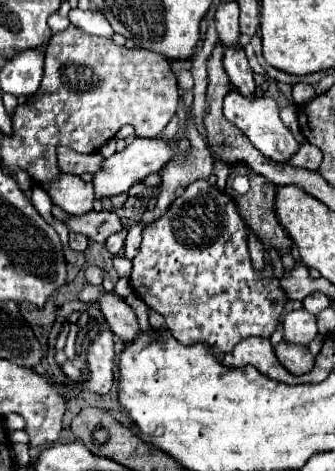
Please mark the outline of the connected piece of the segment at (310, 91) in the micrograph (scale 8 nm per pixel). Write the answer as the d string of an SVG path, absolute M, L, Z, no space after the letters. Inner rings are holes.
M298 83L298 85L294 85L294 89L292 89L292 99L294 99L294 105L304 105L304 103L312 101L314 97L316 97L316 93L314 93L314 87L312 87L312 85Z

